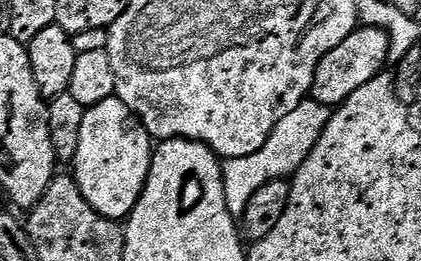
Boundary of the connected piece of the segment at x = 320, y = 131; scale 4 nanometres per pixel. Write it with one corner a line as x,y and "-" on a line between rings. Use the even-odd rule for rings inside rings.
303,102
291,107
278,119
260,150
244,158
226,160
222,169
222,185
226,188
226,204
230,211
234,214
245,212
247,202
252,198
252,194
256,194
256,190
260,190
260,186
297,172
324,134
331,115
330,106
315,102

